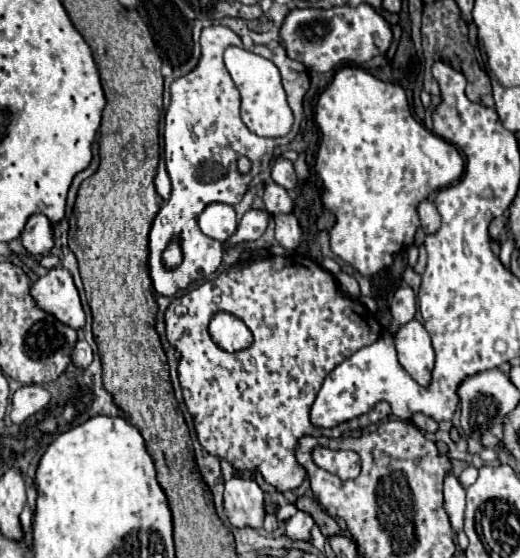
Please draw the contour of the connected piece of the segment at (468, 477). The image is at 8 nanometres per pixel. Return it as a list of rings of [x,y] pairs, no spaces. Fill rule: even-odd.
[[[468,465],[468,467],[460,473],[458,481],[460,481],[462,487],[470,487],[470,485],[476,481],[476,477],[478,477],[478,469],[476,469],[474,465]]]

